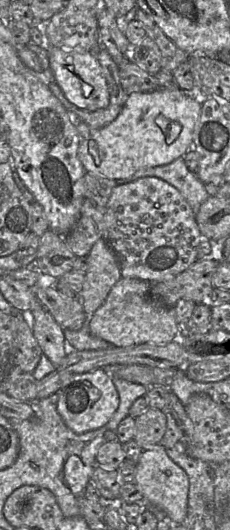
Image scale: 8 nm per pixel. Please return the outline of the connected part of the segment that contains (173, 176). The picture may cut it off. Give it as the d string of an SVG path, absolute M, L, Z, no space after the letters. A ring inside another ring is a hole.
M183 157L169 164L142 169L132 176L116 180L116 185L123 185L143 177L156 177L176 188L196 214L201 204L209 197L205 184L198 178L196 172L190 171Z

